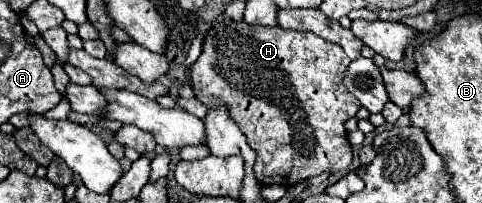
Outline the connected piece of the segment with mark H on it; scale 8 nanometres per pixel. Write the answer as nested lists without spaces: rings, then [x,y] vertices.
[[[218,17],[210,29],[206,31],[204,35],[204,45],[202,45],[202,53],[198,57],[198,61],[190,67],[190,81],[192,81],[192,89],[194,89],[194,95],[196,99],[200,99],[202,103],[220,103],[220,105],[226,105],[228,109],[228,115],[230,119],[240,127],[240,131],[246,135],[248,139],[248,145],[252,149],[256,149],[258,157],[256,157],[256,165],[254,165],[254,173],[258,175],[258,181],[262,185],[284,185],[284,187],[292,187],[308,177],[314,177],[314,175],[322,175],[324,171],[330,171],[330,173],[336,173],[336,171],[342,171],[350,165],[352,161],[352,145],[348,143],[346,139],[346,129],[344,129],[344,123],[356,115],[356,111],[360,109],[360,103],[358,99],[342,85],[342,79],[344,79],[344,73],[348,69],[348,55],[344,53],[344,49],[340,45],[334,45],[334,43],[328,43],[328,41],[322,41],[320,37],[316,37],[314,33],[306,33],[306,31],[288,31],[288,29],[282,29],[278,25],[274,27],[252,27],[248,25],[246,21],[232,21],[228,17]]]

